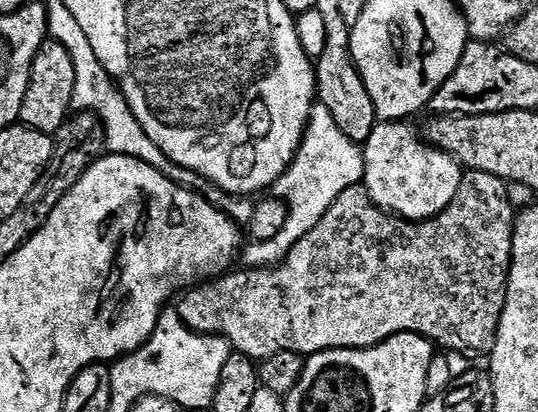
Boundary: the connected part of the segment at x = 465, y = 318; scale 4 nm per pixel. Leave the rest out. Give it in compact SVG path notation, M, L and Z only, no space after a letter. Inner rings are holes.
M466 170L461 177L459 193L455 193L451 205L447 205L447 209L443 209L443 213L439 213L433 219L414 221L381 210L373 202L364 186L349 187L343 193L339 193L335 205L331 205L331 209L327 209L327 213L323 213L319 225L315 225L315 229L311 229L311 233L307 233L289 250L289 256L283 260L283 265L240 269L241 271L234 270L232 273L226 273L214 278L208 285L198 285L186 290L180 296L181 304L176 304L175 309L180 313L181 320L192 331L197 331L200 335L220 335L221 338L227 340L230 348L236 354L246 355L247 358L254 361L270 359L275 353L284 351L308 357L320 351L343 349L344 347L347 349L374 347L382 343L384 339L391 338L392 335L408 331L422 335L424 339L429 340L438 348L446 347L449 351L470 351L473 355L488 356L497 340L499 321L503 317L503 305L507 301L509 266L513 264L511 249L513 248L515 210L513 211L512 205L509 204L508 190L510 191L510 188L505 180L495 177L491 173Z

